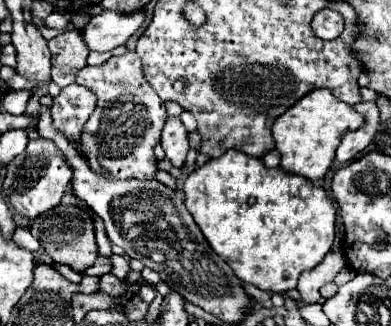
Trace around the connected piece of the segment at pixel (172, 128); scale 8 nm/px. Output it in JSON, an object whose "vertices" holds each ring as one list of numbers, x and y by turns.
{"vertices":[[168,116,164,130,162,130,162,148,172,162,172,166,182,166,186,160,186,154,190,150,188,146,188,132,178,116]]}

